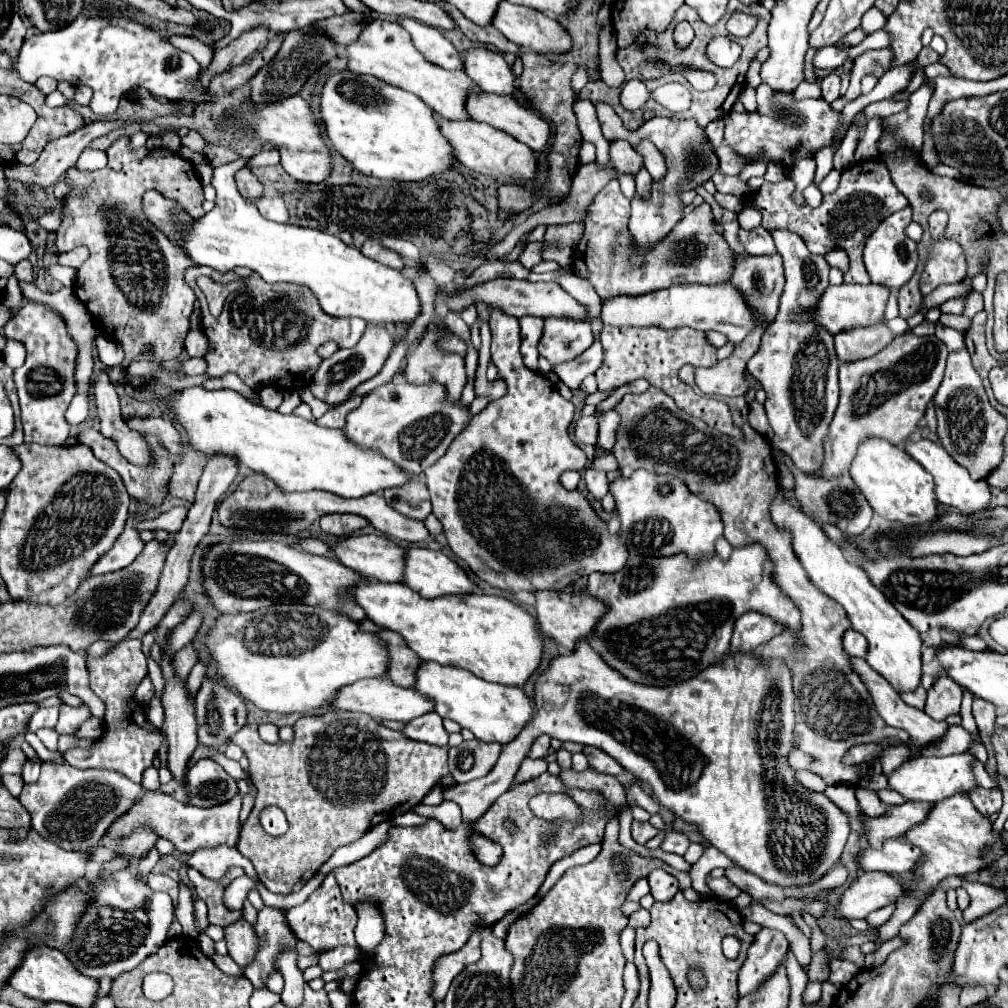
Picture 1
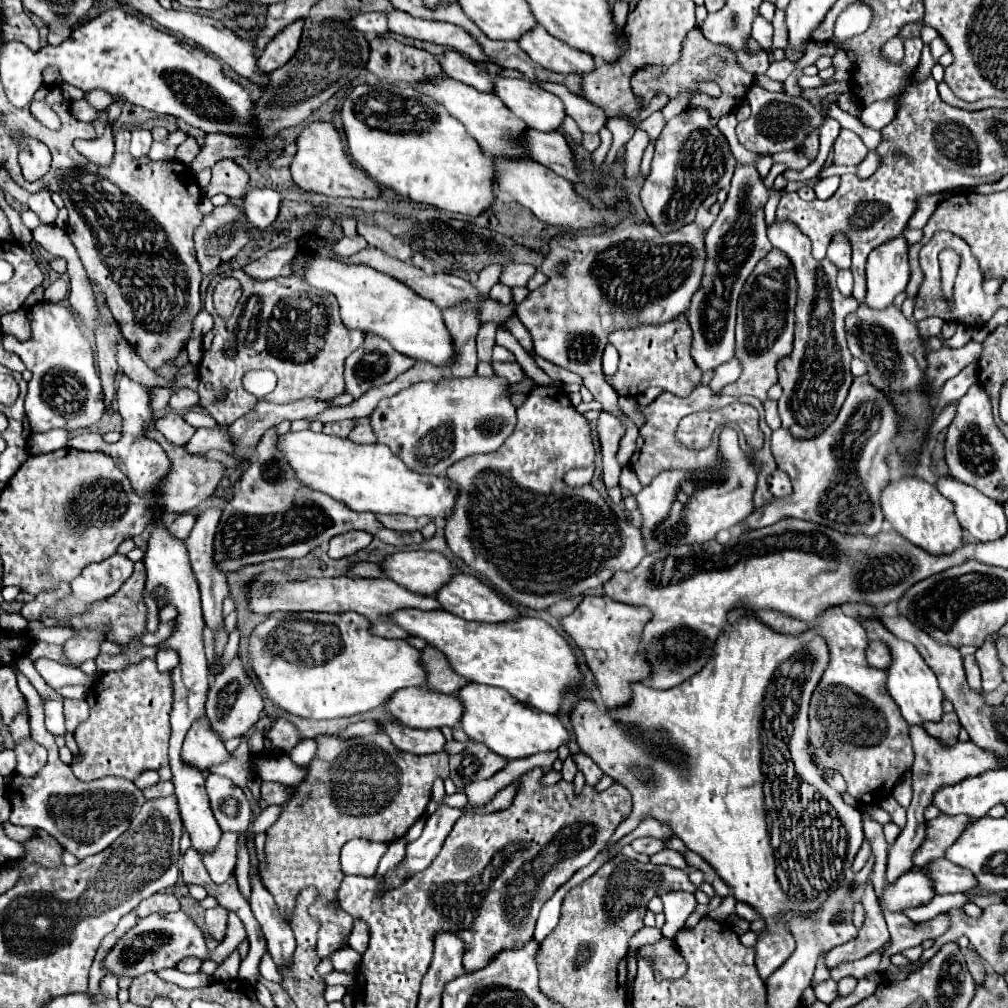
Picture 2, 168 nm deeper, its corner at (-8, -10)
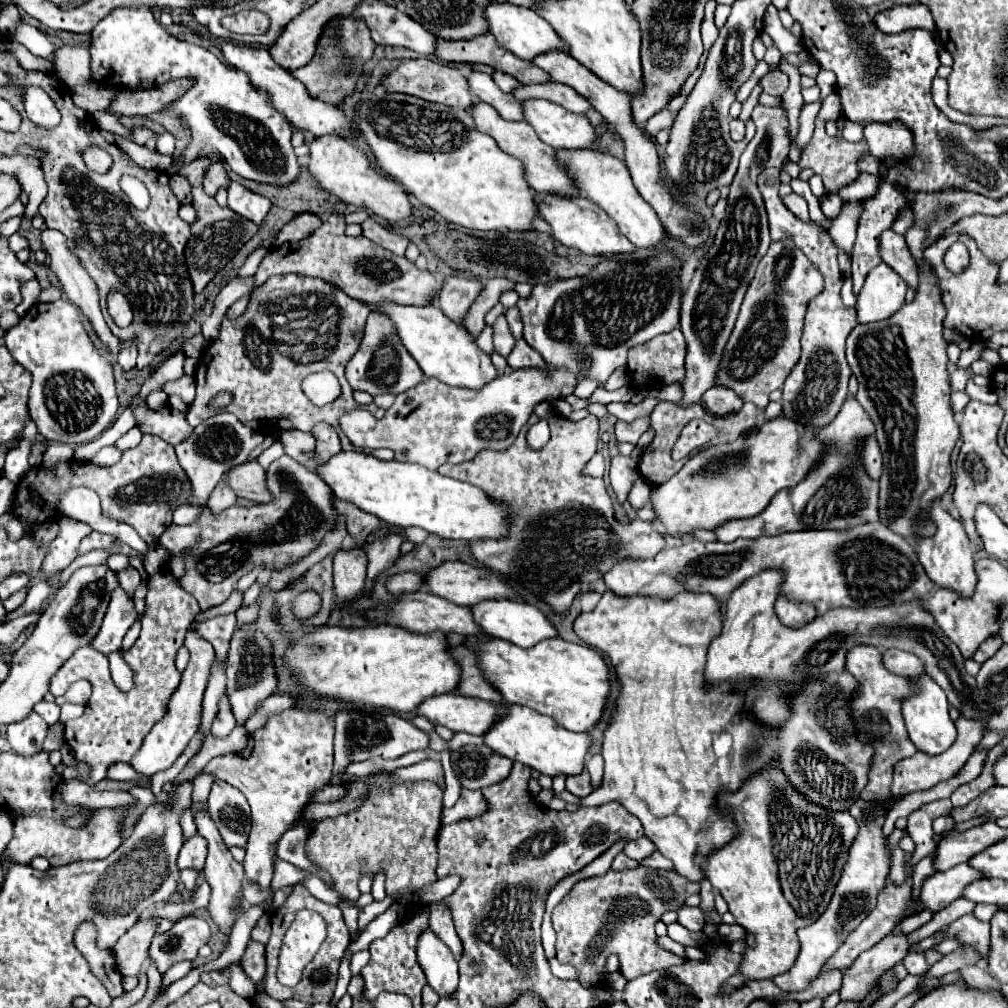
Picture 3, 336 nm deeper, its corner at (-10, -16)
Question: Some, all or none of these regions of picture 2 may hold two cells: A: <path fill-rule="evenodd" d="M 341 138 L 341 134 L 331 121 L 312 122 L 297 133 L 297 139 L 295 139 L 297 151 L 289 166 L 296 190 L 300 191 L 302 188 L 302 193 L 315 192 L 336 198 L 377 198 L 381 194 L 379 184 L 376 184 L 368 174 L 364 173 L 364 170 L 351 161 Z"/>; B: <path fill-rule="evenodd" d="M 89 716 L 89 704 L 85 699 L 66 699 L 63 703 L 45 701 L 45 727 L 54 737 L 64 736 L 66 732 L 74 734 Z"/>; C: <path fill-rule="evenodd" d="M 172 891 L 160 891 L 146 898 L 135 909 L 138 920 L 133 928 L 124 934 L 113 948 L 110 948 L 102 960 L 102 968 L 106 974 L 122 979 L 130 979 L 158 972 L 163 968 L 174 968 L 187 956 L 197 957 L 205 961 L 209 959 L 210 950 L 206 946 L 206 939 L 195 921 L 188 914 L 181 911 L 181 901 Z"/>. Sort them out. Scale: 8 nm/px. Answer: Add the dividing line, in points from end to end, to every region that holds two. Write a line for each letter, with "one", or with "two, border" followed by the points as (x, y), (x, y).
A: one
B: two, border (63, 703), (64, 726), (67, 731)
C: two, border (180, 911), (157, 912), (153, 915), (139, 918)

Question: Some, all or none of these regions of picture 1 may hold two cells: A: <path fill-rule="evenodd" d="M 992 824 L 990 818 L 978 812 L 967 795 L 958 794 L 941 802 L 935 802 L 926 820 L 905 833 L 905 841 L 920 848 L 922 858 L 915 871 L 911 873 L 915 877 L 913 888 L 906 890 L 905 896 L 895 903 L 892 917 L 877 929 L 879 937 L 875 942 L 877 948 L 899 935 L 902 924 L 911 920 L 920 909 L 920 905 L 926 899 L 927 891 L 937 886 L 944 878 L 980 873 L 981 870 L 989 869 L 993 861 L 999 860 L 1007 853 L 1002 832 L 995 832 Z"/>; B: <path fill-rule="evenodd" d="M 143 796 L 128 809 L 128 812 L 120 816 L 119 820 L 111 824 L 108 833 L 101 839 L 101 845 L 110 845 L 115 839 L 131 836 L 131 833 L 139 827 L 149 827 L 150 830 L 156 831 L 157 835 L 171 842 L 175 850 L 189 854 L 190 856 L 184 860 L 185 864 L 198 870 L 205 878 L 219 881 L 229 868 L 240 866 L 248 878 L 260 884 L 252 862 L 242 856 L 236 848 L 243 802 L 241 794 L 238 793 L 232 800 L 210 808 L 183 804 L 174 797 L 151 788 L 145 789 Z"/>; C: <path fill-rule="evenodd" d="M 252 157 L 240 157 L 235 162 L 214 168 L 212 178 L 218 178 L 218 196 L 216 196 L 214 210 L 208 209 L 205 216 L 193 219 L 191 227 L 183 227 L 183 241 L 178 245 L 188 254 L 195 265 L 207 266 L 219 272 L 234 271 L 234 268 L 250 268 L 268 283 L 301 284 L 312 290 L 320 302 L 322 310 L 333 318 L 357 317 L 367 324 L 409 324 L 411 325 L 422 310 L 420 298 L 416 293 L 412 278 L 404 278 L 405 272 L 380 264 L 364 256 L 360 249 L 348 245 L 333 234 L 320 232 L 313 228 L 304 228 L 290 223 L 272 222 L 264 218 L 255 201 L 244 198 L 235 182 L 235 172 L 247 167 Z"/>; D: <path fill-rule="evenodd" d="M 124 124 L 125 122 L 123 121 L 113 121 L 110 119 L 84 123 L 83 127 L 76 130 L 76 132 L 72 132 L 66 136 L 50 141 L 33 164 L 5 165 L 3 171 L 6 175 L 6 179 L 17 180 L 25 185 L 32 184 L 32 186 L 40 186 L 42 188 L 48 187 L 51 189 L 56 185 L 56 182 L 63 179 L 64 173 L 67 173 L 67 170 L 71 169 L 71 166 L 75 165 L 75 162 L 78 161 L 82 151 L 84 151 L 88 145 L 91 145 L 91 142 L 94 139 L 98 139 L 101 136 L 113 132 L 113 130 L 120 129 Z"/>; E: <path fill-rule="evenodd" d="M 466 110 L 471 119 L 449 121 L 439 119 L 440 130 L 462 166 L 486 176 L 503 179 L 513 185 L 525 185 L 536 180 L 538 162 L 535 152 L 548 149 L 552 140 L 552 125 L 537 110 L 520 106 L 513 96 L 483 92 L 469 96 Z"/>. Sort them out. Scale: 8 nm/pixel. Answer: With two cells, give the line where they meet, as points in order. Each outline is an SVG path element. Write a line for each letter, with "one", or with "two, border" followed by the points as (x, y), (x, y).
A: one
B: two, border (235, 847), (223, 844), (210, 849), (201, 848), (189, 854)
C: one
D: one
E: two, border (470, 119), (487, 123), (505, 131), (525, 143), (534, 152)

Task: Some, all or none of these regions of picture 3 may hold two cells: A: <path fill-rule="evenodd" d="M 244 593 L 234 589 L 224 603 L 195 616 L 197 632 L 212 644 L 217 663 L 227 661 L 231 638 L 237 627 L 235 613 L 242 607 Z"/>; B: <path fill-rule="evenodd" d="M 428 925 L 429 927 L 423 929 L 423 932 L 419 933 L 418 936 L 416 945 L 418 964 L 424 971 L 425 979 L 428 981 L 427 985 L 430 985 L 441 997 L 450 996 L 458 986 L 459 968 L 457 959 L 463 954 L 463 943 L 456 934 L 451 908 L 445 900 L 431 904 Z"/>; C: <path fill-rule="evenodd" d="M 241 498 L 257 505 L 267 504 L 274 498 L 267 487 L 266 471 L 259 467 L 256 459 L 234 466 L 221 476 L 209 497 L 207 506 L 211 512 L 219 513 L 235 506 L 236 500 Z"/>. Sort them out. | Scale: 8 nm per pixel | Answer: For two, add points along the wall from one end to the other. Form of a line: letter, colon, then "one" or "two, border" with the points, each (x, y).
A: two, border (234, 613), (216, 614), (196, 622)
B: two, border (429, 926), (442, 942), (457, 958)
C: two, border (226, 474), (228, 484), (239, 498)

